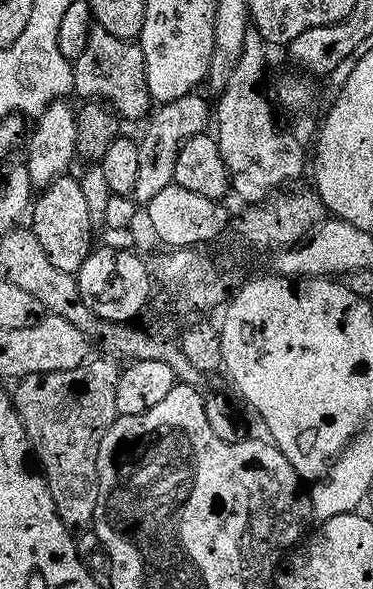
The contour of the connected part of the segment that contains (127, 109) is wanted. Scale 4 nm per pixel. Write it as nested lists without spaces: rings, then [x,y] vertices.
[[[94,27],[84,43],[84,51],[73,58],[74,87],[82,99],[99,99],[112,107],[119,118],[145,118],[152,109],[152,98],[148,89],[144,55],[137,40],[125,41],[108,31]]]

